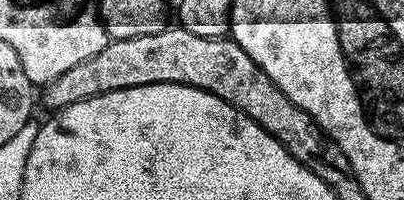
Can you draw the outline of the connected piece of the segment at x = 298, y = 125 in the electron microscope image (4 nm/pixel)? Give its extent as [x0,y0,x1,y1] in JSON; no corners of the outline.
[45,25,350,173]

